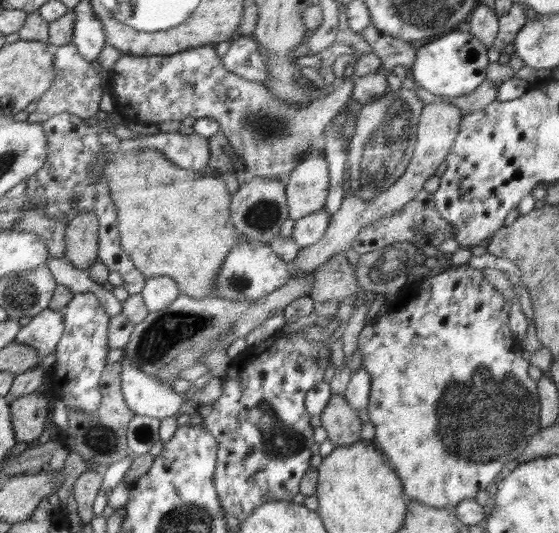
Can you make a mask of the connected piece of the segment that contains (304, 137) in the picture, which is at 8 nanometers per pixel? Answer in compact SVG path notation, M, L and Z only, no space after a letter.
M204 45L198 48L192 48L185 50L184 52L172 53L168 56L162 55L152 55L152 56L132 56L132 55L122 55L110 68L108 71L109 78L111 82L110 93L114 98L115 111L123 118L125 125L130 125L138 122L145 122L147 124L159 125L162 122L168 122L168 120L179 120L182 121L188 116L192 118L211 118L214 119L219 124L219 132L222 133L226 138L228 138L229 143L232 145L232 148L235 150L235 153L243 161L243 168L248 170L252 176L260 178L274 178L278 181L286 180L287 176L291 174L294 170L294 167L299 163L301 154L307 151L307 148L310 150L312 142L318 138L322 133L325 132L326 125L331 122L331 120L345 107L345 104L348 98L351 97L355 79L351 77L344 78L345 81L342 83L335 91L324 96L320 97L307 105L300 105L297 107L292 103L288 104L284 101L281 101L278 97L275 97L272 94L272 91L269 91L269 88L261 82L244 80L241 76L236 76L233 72L230 72L227 68L224 68L221 58L216 54L216 45Z

